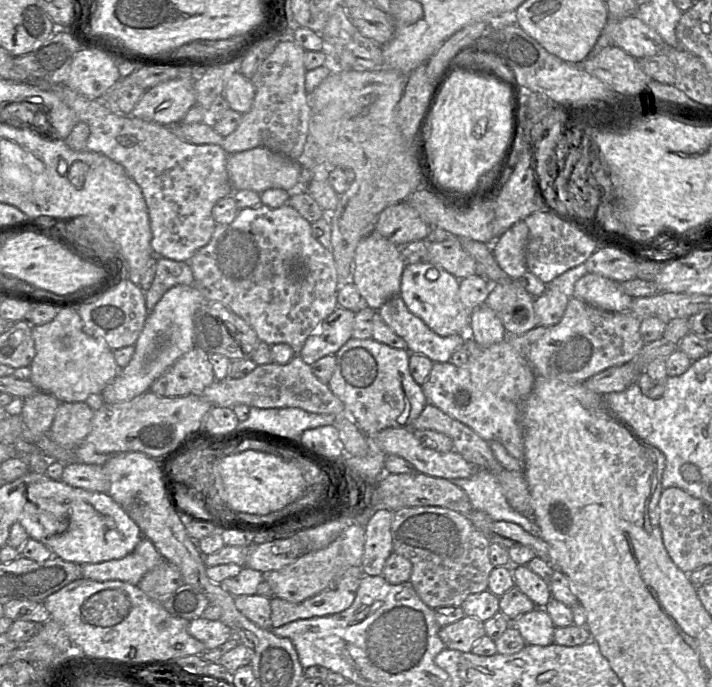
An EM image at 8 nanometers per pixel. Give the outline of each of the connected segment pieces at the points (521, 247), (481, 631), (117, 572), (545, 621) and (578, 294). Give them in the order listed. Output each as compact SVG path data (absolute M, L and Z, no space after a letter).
M518 221L491 245L498 265L511 279L519 279L527 271L527 242L528 227L524 221Z
M465 616L455 623L441 627L439 637L447 649L471 652L474 644L486 635L483 623Z
M142 537L135 549L121 559L95 564L82 564L82 578L99 582L119 580L137 585L140 579L164 558L146 537Z
M535 607L532 611L511 621L511 626L520 632L526 645L547 646L554 643L556 627L544 608Z
M586 273L576 281L572 297L581 299L594 307L612 312L628 312L633 300L621 289L619 282L595 273Z

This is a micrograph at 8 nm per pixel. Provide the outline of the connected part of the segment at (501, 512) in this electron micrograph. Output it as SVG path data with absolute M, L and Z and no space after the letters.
M477 469L469 478L451 481L467 494L472 510L486 513L493 521L512 522L526 532L537 534L537 525L533 519L529 519L511 508L499 481L489 471Z

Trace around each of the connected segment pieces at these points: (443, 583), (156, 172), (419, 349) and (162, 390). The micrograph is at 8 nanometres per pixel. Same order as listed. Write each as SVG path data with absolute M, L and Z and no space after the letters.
M409 507L395 511L391 526L393 553L407 558L412 564L409 582L419 598L431 609L461 607L469 595L488 590L493 566L489 560L490 542L467 515L440 507Z
M42 84L42 86L47 87L48 90L55 93L64 103L66 103L74 111L79 122L84 122L88 125L90 129L90 134L86 142L86 150L103 154L114 162L122 165L129 177L131 177L140 187L148 208L150 227L152 232L151 247L155 256L165 257L175 261L189 261L200 248L208 244L217 224L212 215L213 207L220 199L234 193L226 167L228 154L225 152L221 145L202 145L189 143L181 139L170 127L163 126L155 122L135 118L131 115L123 115L116 111L114 107L110 107L108 104L106 104L103 100L92 99L84 96L74 91L66 84Z
M399 295L387 300L378 312L383 321L406 341L410 353L425 355L433 362L449 362L452 354L465 343L467 334L436 334L407 308Z
M194 346L151 385L150 391L165 397L200 393L216 381L209 354Z

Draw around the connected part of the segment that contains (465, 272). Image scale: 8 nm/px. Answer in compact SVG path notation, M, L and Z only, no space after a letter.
M458 237L429 241L429 261L461 280L478 275L474 259L462 248Z

